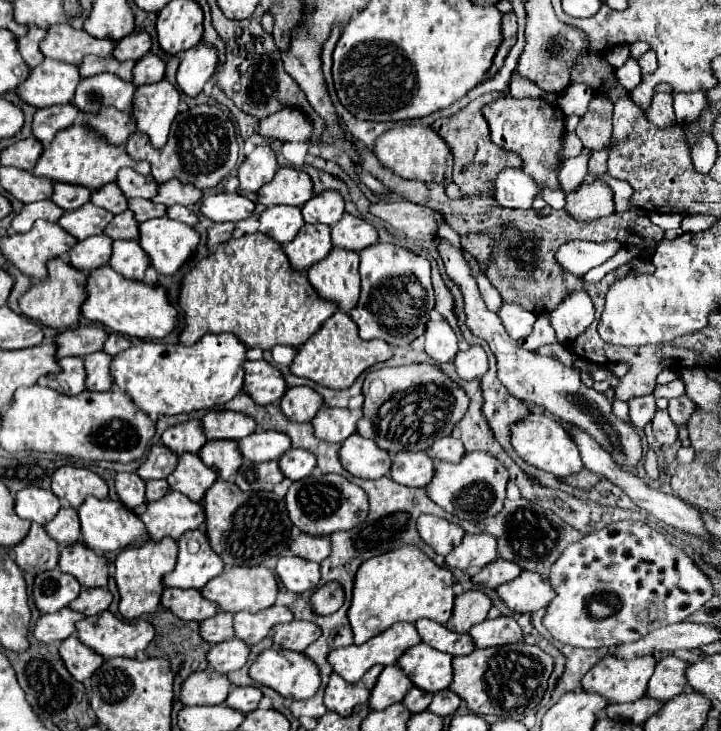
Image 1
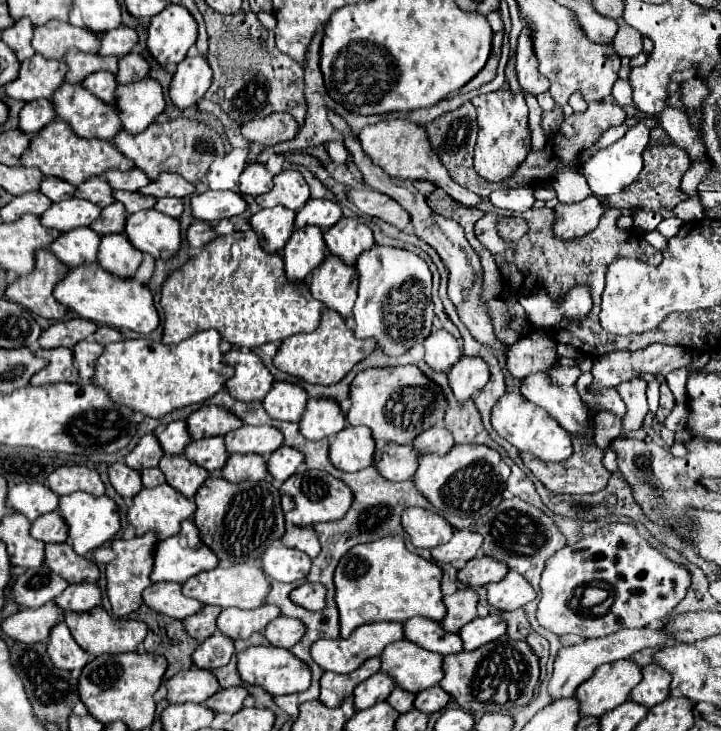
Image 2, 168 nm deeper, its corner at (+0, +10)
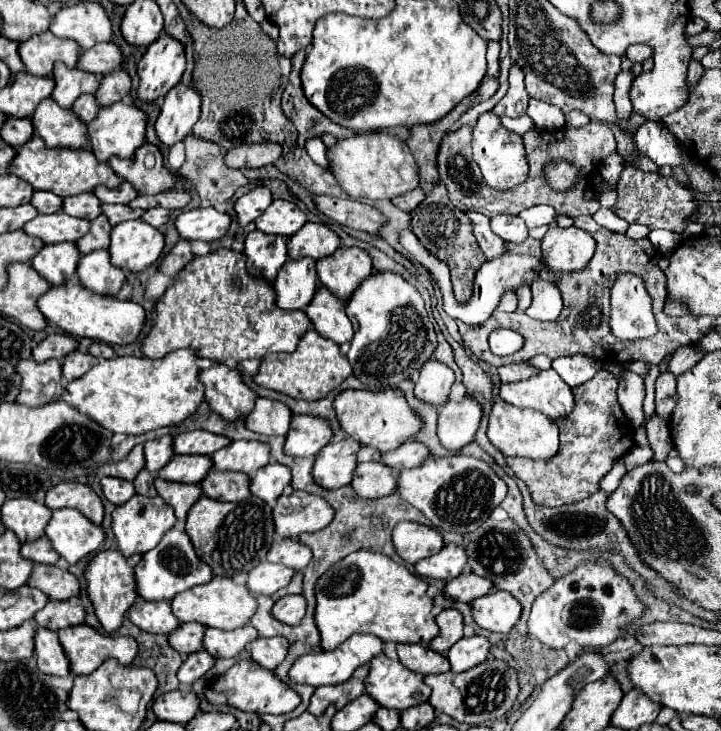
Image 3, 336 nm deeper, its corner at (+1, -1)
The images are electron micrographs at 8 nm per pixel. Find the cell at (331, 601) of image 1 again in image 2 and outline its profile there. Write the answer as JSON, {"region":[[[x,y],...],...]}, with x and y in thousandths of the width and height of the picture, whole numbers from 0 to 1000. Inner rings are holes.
{"region":[[[422,798],[402,808],[402,822],[427,836],[449,833],[449,817],[452,817],[452,806],[447,806],[447,800],[436,800],[436,798]]]}

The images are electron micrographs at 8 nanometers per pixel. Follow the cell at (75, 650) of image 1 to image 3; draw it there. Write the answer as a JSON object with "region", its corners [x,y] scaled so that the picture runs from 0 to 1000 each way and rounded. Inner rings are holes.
{"region":[[[51,859],[49,865],[49,897],[57,919],[68,925],[98,925],[98,911],[85,886],[79,867],[62,859]]]}

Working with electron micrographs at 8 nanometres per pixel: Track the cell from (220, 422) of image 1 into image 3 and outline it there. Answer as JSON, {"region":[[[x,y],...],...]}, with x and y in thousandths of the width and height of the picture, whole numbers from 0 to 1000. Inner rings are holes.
{"region":[[[268,588],[268,591],[254,591],[243,599],[240,613],[243,621],[295,621],[304,613],[315,610],[318,599],[287,591],[287,588]]]}

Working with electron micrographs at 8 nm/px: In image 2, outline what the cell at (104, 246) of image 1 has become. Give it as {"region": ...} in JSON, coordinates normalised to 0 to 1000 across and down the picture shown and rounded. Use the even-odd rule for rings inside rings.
{"region":[[[122,311],[86,319],[72,335],[69,343],[97,368],[133,357],[139,321]]]}

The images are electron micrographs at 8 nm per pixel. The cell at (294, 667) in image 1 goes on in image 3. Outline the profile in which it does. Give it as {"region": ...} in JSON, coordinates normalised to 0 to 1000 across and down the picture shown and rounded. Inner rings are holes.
{"region":[[[334,903],[326,911],[320,911],[307,927],[301,927],[287,941],[284,949],[295,963],[318,963],[323,969],[354,974],[354,977],[395,977],[412,969],[417,960],[417,952],[406,941],[401,941],[395,933],[384,930],[384,925],[379,925],[379,917],[362,914],[351,903]]]}

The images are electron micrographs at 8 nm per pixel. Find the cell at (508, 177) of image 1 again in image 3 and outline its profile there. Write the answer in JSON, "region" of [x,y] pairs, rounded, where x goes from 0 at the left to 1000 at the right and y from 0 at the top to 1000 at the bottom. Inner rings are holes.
{"region":[[[684,295],[681,298],[681,312],[689,323],[695,323],[703,331],[725,331],[731,326],[731,309],[720,295]]]}

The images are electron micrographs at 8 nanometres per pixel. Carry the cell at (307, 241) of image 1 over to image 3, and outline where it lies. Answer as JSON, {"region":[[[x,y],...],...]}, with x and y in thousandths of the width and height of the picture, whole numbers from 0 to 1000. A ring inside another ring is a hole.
{"region":[[[398,356],[379,383],[384,419],[395,424],[420,424],[440,397],[437,356]]]}

